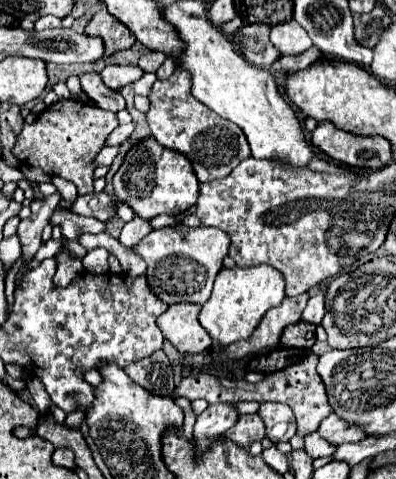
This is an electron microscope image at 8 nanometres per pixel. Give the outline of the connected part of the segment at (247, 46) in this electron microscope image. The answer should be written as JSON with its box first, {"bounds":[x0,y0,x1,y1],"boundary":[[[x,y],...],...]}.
{"bounds":[231,24,281,68],"boundary":[[[245,24],[231,38],[237,52],[259,68],[269,68],[281,56],[269,40],[267,24]]]}

